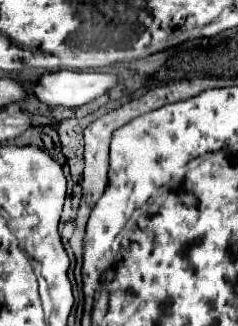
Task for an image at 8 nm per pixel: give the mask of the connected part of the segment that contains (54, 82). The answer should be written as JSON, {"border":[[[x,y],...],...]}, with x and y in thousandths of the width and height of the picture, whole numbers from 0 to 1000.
{"border":[[[239,218],[239,224],[197,224],[164,242],[147,261],[147,291],[164,310],[197,322],[256,322],[256,328],[332,328],[357,322],[424,291],[441,291],[458,273],[492,261],[492,236],[466,224],[357,224],[357,218]]]}

